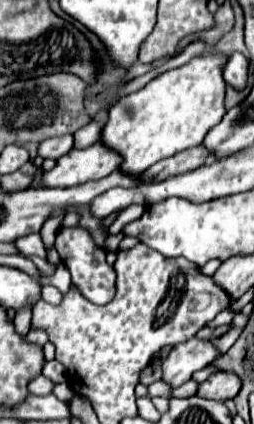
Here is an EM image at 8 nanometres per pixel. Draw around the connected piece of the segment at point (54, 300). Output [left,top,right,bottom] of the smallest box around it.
[42,285,62,305]

